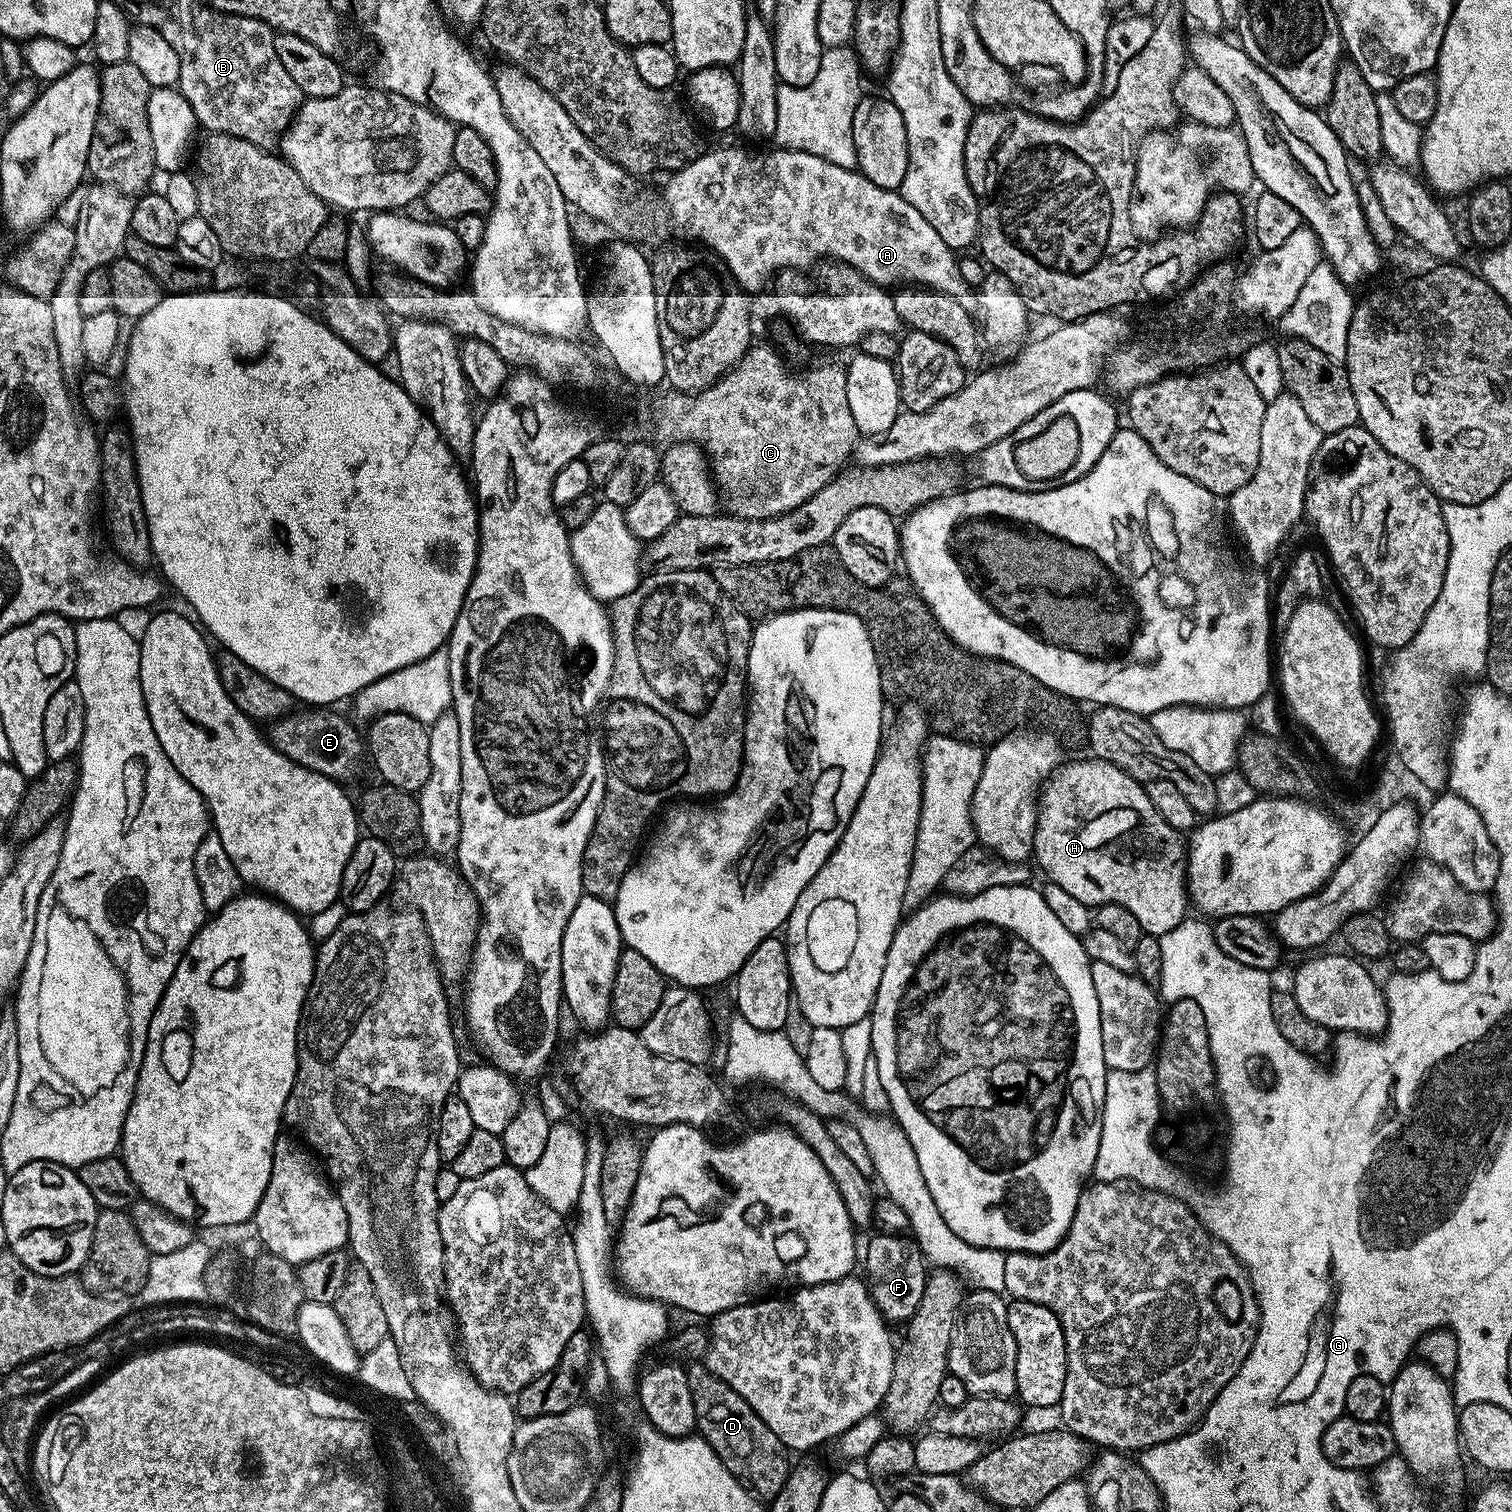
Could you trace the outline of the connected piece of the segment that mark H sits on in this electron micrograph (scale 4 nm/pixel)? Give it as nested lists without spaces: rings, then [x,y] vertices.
[[[1087,759],[1073,764],[1065,762],[1045,780],[1038,797],[1032,856],[1048,875],[1047,879],[1062,886],[1078,902],[1089,906],[1126,906],[1138,918],[1141,933],[1162,937],[1181,924],[1190,912],[1185,837],[1158,814],[1141,781],[1110,762]]]

